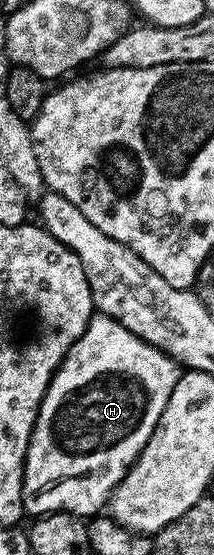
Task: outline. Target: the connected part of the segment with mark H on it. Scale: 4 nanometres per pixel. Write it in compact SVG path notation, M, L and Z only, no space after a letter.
M95 314L90 317L84 334L66 352L66 357L60 362L60 366L54 371L54 377L50 379L48 390L44 394L41 406L38 407L38 417L34 423L34 429L30 435L30 445L26 451L26 465L24 466L24 478L22 479L22 506L27 517L41 518L49 512L71 512L73 516L93 518L107 507L110 494L114 487L128 474L128 470L136 462L136 458L144 450L148 438L156 430L156 422L160 422L160 414L164 414L164 406L172 394L180 375L180 365L171 356L166 356L159 348L153 348L148 342L136 338L120 322L116 322L110 316Z

